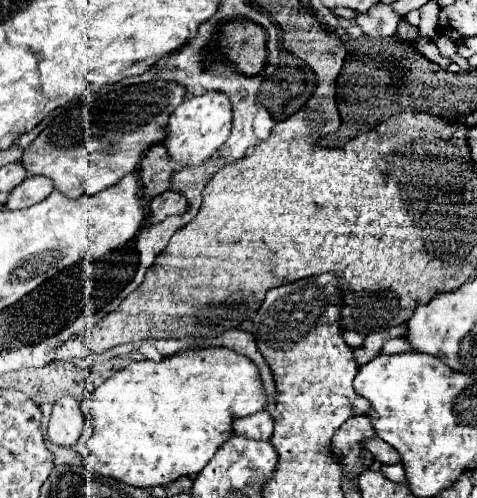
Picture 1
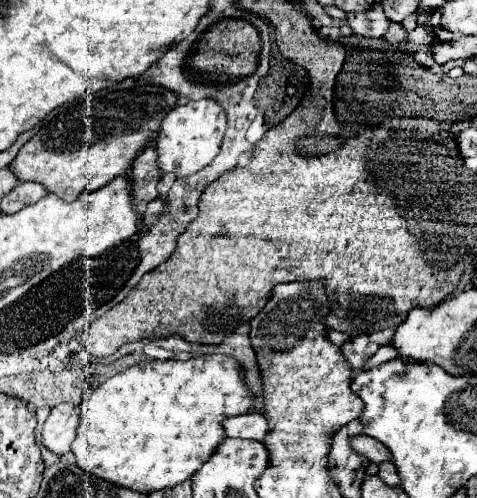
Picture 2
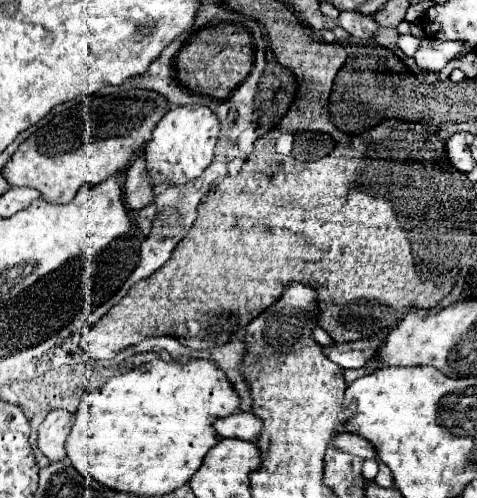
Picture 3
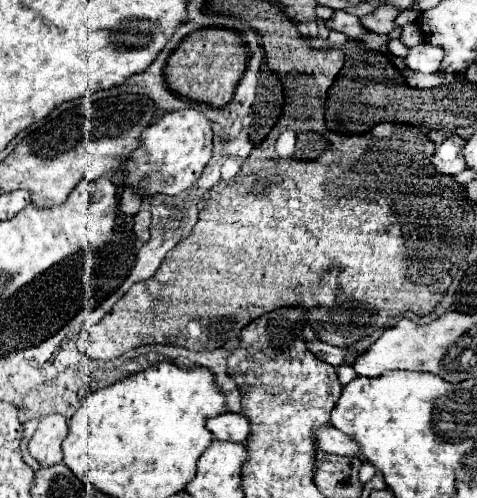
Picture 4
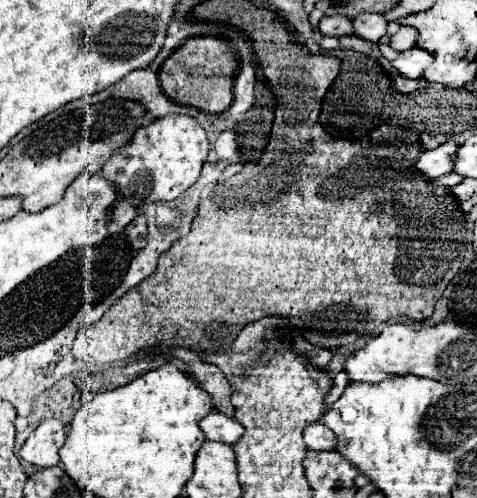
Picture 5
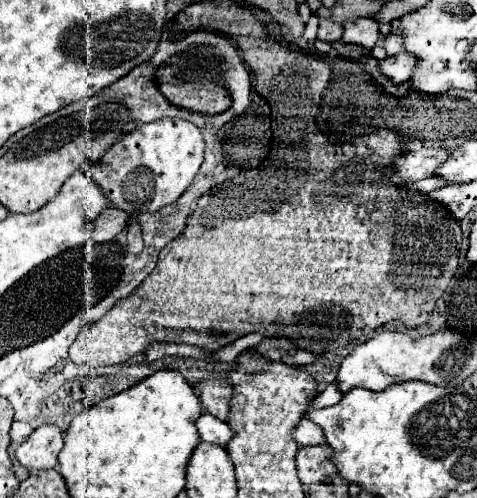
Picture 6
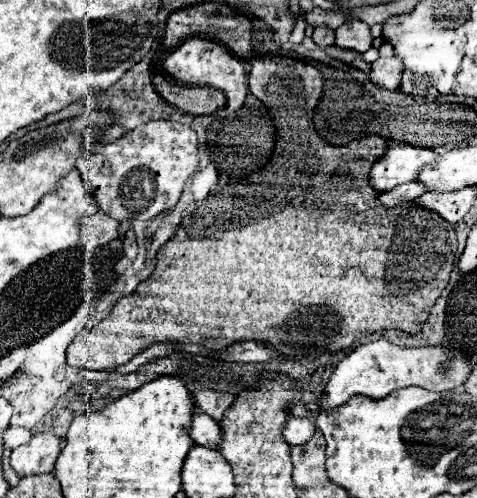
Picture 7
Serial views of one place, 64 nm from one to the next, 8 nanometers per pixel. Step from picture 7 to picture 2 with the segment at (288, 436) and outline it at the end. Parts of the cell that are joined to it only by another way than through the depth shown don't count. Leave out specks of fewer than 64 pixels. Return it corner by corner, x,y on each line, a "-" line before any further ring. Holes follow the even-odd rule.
356,434
356,436
350,436
350,446
354,452
366,456
370,462
374,464
380,464
380,462
386,462
390,460
390,454
388,454
388,448
384,448
384,444
380,444
378,440
370,438
370,436
364,436
364,434

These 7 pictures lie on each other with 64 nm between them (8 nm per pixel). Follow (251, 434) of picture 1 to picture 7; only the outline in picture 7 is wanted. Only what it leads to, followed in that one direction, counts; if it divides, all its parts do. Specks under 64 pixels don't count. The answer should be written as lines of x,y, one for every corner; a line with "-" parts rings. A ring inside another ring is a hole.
202,412
194,414
192,424
190,424
190,440
198,446
216,448
216,444
222,440
220,424

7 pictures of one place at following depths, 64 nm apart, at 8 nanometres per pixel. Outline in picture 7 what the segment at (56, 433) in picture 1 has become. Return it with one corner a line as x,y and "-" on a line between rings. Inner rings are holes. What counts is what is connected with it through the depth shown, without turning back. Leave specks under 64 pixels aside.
50,432
34,434
28,444
12,450
10,466
20,476
46,474
54,470
54,462
60,454
60,440

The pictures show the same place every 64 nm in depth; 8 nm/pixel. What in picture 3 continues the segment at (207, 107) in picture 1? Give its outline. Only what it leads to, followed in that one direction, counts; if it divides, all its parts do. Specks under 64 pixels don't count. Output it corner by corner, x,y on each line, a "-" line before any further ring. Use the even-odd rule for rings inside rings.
192,104
172,106
156,124
152,140
148,140
148,144
142,150
146,160
146,174
150,176
152,184
156,186
168,182
170,186
178,186
196,180
210,166
214,158
218,132
220,132
220,122
210,108

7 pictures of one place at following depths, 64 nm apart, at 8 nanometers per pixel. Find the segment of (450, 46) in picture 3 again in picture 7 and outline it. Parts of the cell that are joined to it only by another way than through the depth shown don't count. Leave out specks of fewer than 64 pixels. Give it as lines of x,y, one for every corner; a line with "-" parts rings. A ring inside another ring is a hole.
396,56
378,58
376,62
370,64
368,80
378,88
396,90
396,86
400,84
400,76
402,76
402,64
400,64
400,60

